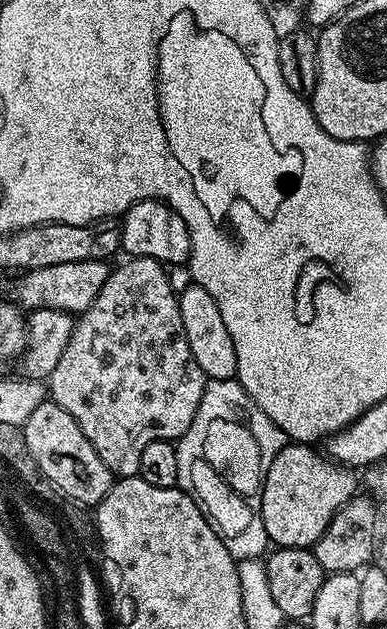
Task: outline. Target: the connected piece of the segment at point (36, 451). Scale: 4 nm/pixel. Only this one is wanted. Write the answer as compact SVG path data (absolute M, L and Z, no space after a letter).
M47 400L39 404L35 412L31 412L29 419L24 422L24 432L27 448L42 476L65 498L85 508L96 507L97 503L104 500L113 487L115 476L107 464L99 460L99 452L95 452L91 440L83 436L83 428L75 424L75 416L71 416L71 412L63 412L59 404Z

